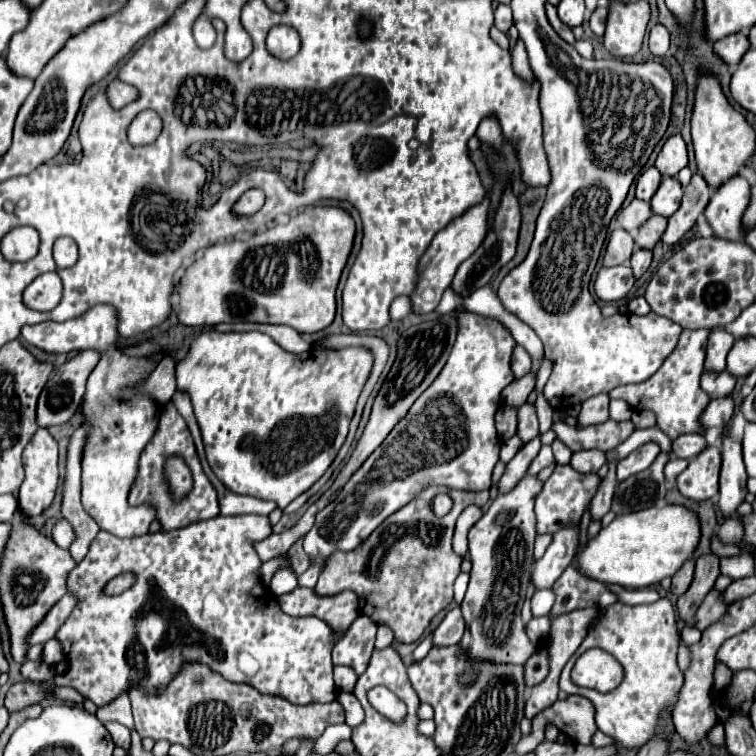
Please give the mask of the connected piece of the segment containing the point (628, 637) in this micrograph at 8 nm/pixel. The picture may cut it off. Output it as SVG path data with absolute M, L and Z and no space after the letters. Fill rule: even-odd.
M659 599L651 605L625 605L615 603L599 613L601 617L593 623L589 635L581 643L579 651L567 661L561 673L561 691L569 695L587 697L595 705L597 727L611 735L621 747L641 747L657 735L659 717L665 709L673 711L683 689L683 673L677 665L679 651L679 631L675 611L669 599ZM599 647L611 653L625 669L623 683L611 693L599 693L593 689L583 689L573 685L571 669L581 653Z

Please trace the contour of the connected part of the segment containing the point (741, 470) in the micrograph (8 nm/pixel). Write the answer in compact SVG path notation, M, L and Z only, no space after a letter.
M731 433L721 435L723 441L723 465L721 465L721 483L719 483L719 507L721 513L731 517L735 515L737 505L745 499L747 493L747 473L741 455L741 441L731 437Z

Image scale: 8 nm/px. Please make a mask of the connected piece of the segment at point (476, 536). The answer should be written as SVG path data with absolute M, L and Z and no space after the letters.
M525 475L511 491L497 495L491 507L469 531L469 553L473 561L471 581L461 603L465 619L465 633L459 641L459 649L471 661L471 669L459 675L459 683L469 687L477 681L477 663L513 663L523 665L535 651L535 645L527 639L521 621L521 609L527 595L527 585L533 567L533 541L535 541L535 497L543 489L543 481Z

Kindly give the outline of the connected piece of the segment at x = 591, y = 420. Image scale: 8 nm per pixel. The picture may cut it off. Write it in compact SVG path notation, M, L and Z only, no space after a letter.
M599 393L595 397L589 397L583 405L581 411L577 415L579 419L579 427L587 427L587 425L597 425L597 423L605 423L609 419L609 393Z

